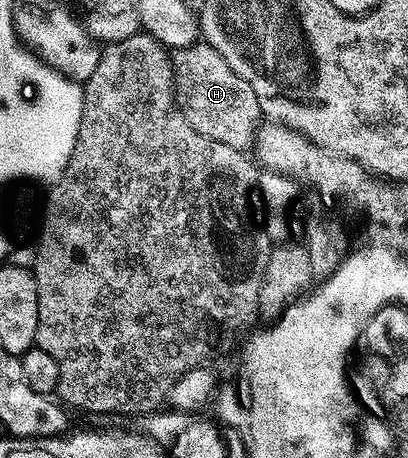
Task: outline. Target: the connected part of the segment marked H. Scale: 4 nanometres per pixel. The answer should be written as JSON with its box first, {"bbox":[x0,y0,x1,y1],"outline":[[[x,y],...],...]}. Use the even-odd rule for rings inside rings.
{"bbox":[170,41,262,148],"outline":[[[203,41],[179,48],[170,60],[174,98],[186,121],[190,121],[190,125],[194,125],[198,133],[214,141],[222,141],[222,145],[251,148],[262,121],[262,112],[261,96],[256,94],[250,81],[238,77],[238,73],[234,73],[230,65],[226,65],[222,56]]]}

